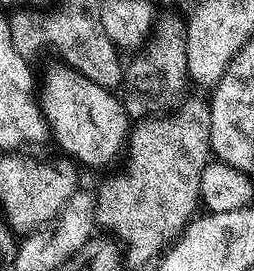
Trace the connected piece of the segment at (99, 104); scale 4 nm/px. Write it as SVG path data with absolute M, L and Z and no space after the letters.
M64 64L49 66L42 78L40 75L39 105L48 133L66 150L62 151L82 167L105 166L117 153L121 154L126 145L131 118L126 114L122 99L115 95Z

